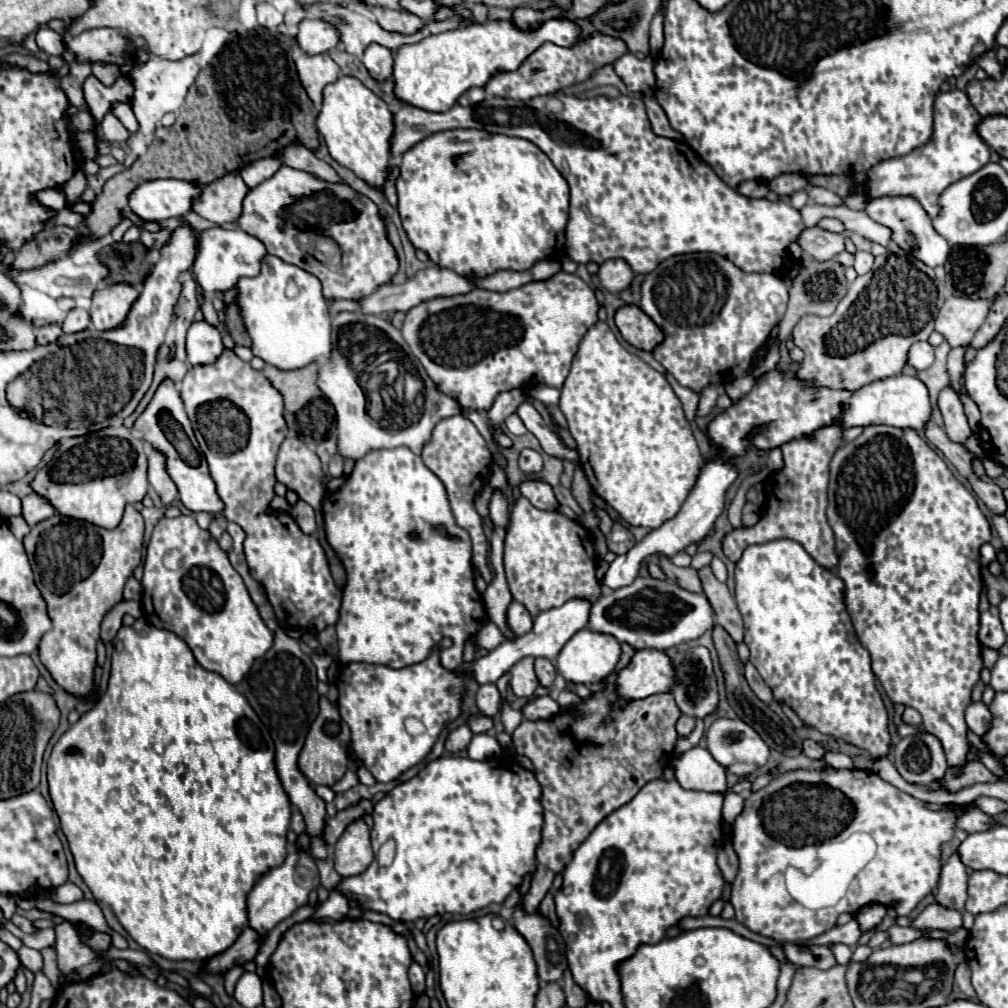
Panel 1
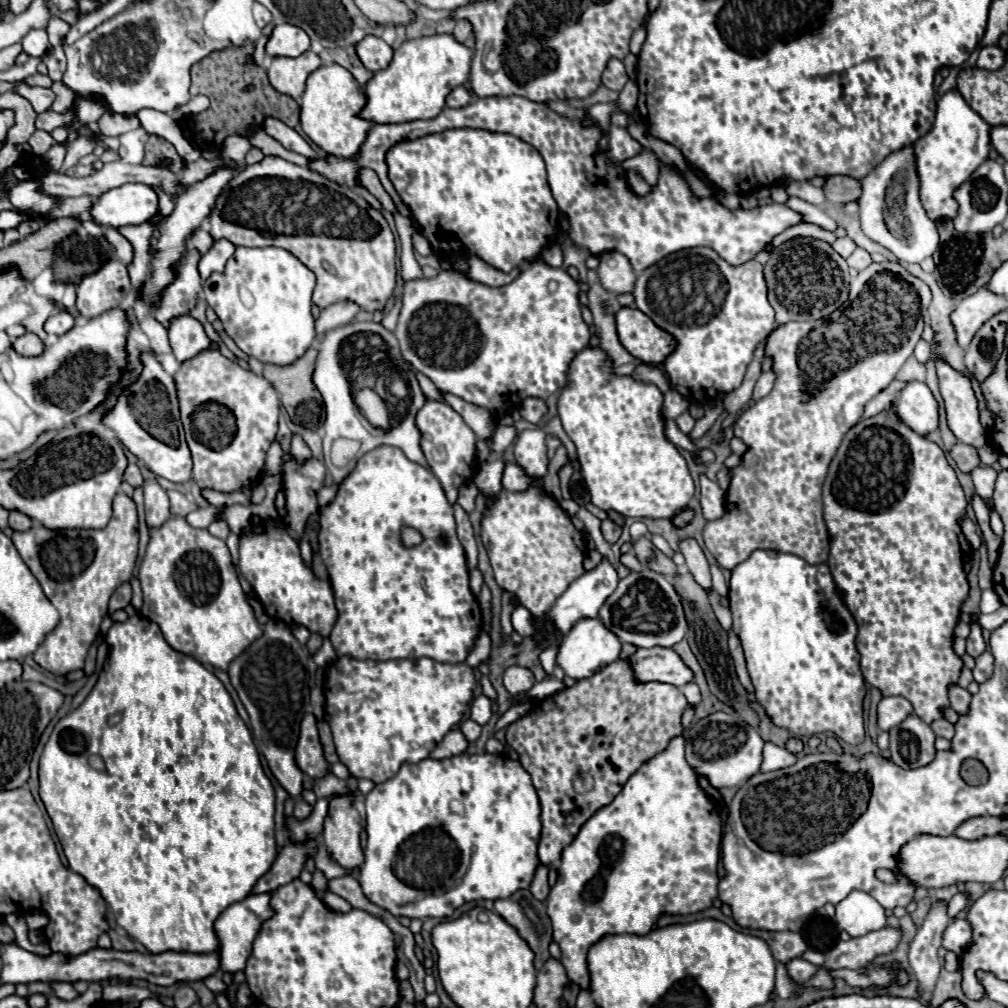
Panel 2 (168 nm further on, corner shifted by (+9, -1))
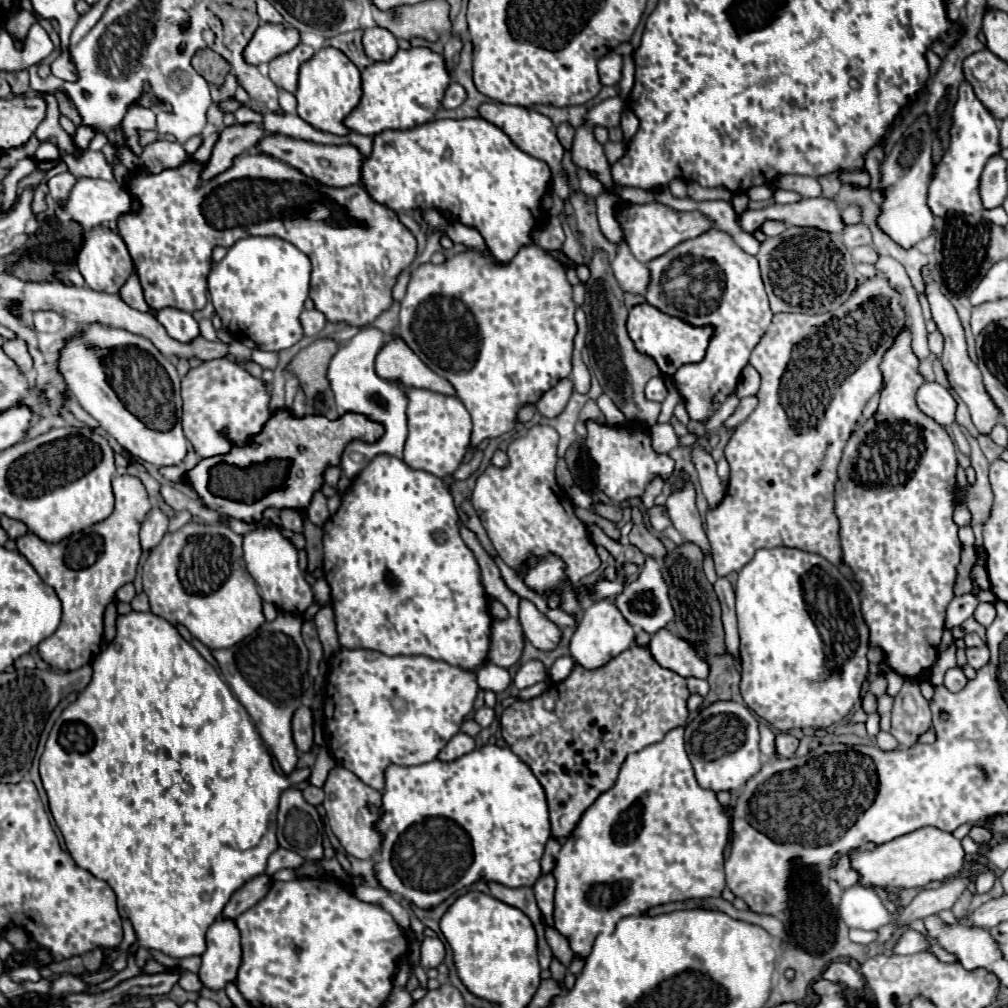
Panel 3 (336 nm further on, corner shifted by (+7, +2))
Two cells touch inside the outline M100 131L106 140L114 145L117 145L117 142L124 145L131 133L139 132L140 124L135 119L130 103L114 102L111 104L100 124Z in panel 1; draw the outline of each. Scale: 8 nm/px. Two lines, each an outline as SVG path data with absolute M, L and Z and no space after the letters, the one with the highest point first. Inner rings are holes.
M114 102L111 104L109 110L113 116L116 116L118 120L122 122L123 126L127 128L127 131L129 131L130 134L140 131L140 124L137 119L135 119L130 103Z
M110 110L103 117L103 121L100 124L100 131L102 131L102 135L106 140L109 140L114 145L117 145L117 142L121 142L121 145L124 145L130 135L127 128L123 126L122 122L116 116L111 114Z

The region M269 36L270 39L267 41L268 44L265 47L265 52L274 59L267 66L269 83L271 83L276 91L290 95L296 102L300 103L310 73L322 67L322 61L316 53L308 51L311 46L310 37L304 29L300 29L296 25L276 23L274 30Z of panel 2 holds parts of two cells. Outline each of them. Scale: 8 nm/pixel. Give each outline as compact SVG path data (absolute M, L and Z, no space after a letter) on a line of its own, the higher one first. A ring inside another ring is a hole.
M276 23L269 36L270 39L267 41L265 52L273 58L278 56L300 57L311 46L310 37L306 31L291 23Z
M306 51L296 58L278 56L273 59L267 66L269 83L276 91L300 103L310 73L322 67L320 57Z

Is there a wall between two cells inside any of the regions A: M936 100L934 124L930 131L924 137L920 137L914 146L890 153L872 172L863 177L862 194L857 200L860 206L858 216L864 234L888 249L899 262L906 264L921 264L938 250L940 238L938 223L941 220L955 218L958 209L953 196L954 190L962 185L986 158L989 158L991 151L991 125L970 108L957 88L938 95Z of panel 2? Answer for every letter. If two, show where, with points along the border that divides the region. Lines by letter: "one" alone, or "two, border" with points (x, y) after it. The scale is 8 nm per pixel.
A: two, border (913, 146), (913, 162), (918, 180), (919, 201), (925, 213), (937, 223)

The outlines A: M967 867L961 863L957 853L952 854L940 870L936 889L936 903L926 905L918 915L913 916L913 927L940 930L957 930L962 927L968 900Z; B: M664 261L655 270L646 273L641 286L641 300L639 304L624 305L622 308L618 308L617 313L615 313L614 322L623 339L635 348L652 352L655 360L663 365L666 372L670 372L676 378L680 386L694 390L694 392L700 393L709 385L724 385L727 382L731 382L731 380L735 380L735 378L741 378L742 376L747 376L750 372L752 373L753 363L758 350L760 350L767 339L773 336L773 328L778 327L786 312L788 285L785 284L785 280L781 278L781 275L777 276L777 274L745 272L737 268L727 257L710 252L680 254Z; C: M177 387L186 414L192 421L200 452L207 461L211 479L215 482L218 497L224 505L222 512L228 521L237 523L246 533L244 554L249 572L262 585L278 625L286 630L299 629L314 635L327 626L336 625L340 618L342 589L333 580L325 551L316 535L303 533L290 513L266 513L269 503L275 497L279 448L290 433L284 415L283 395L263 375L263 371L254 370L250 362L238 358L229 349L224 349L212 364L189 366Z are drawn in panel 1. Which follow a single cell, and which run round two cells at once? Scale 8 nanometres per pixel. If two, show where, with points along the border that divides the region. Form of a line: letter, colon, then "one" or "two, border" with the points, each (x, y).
A: two, border (935, 903), (960, 910), (963, 913)
B: two, border (639, 304), (640, 309), (661, 330), (664, 336), (652, 351)
C: one

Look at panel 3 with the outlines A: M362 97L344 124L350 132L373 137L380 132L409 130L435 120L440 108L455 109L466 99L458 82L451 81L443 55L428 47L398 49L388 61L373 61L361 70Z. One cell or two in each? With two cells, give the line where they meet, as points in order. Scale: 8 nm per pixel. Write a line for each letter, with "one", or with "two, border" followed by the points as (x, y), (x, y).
A: two, border (451, 81), (441, 97), (441, 107)

